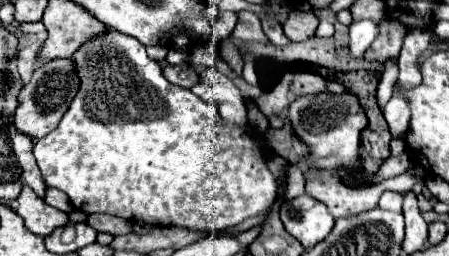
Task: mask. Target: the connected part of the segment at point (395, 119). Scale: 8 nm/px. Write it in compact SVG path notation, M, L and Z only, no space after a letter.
M393 94L393 98L387 102L383 116L389 124L389 132L393 138L403 138L409 126L409 116L411 112L407 110L407 102L403 102L401 94Z

